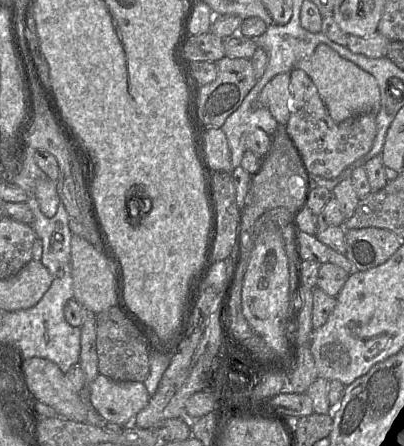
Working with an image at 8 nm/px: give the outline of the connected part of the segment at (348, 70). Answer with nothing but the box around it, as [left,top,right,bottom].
[294,44,380,122]

